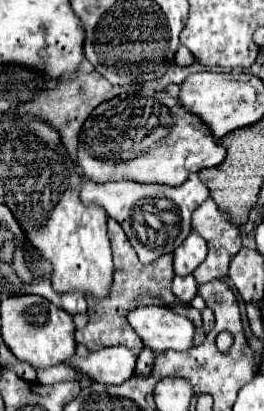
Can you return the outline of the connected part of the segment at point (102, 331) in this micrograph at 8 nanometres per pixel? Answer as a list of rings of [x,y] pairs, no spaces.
[[[109,219],[109,237],[111,237],[111,247],[113,247],[113,263],[115,263],[113,287],[111,287],[111,293],[103,301],[97,301],[97,303],[89,301],[89,313],[87,313],[89,321],[83,329],[75,331],[75,339],[77,339],[77,343],[85,345],[89,351],[99,351],[99,349],[111,347],[111,345],[125,345],[125,347],[133,349],[135,353],[139,353],[143,347],[143,341],[133,331],[133,327],[127,323],[127,313],[131,309],[135,309],[139,305],[165,305],[165,307],[171,307],[173,303],[177,303],[181,307],[191,307],[191,305],[177,301],[177,297],[171,291],[171,281],[175,277],[171,253],[161,255],[159,259],[155,259],[149,265],[143,265],[137,259],[135,249],[127,241],[127,235],[123,233],[121,225],[115,219]]]

